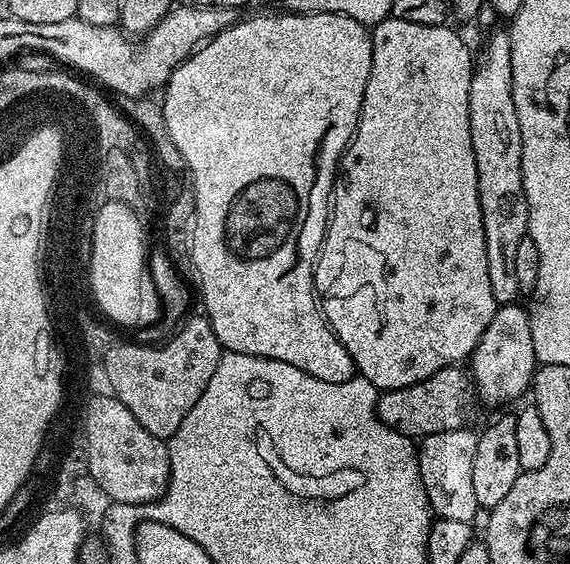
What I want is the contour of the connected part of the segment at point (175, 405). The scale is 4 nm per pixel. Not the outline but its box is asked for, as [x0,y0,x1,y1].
[106,316,224,440]

